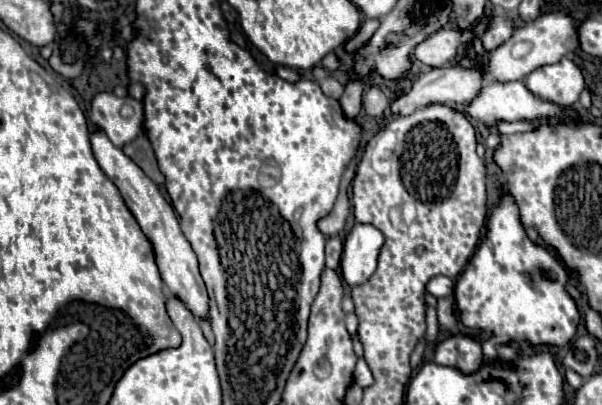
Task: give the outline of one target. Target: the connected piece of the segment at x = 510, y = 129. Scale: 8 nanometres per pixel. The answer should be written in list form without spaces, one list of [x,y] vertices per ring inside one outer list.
[[[497,123],[497,129],[499,129],[499,133],[523,133],[523,131],[529,131],[529,129],[533,129],[537,123]]]

